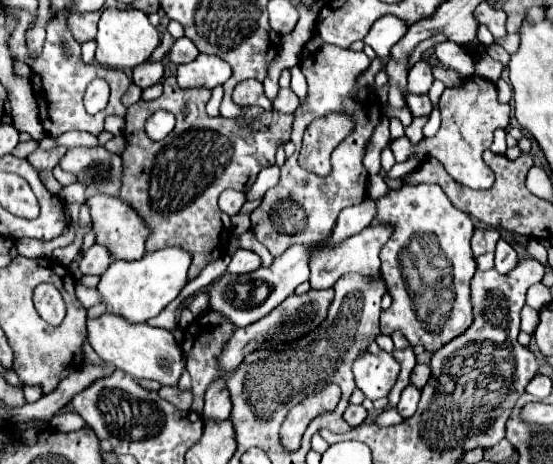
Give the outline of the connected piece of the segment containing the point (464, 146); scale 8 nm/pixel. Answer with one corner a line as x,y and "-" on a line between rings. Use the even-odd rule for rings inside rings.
467,77
463,85
445,89
439,101
441,107
441,129
437,131
435,137
423,139
419,145
411,145
407,137
399,137
391,141
391,151
397,161
405,161
411,155
417,155
423,159
425,155
439,159
449,175
457,179
459,183
471,187
471,189
489,189
495,181
493,171
485,165
483,161
483,151
489,149
493,143
493,131
497,127
507,127
509,125
509,115
511,107
507,103
499,103
497,99
497,89
495,85
481,77

